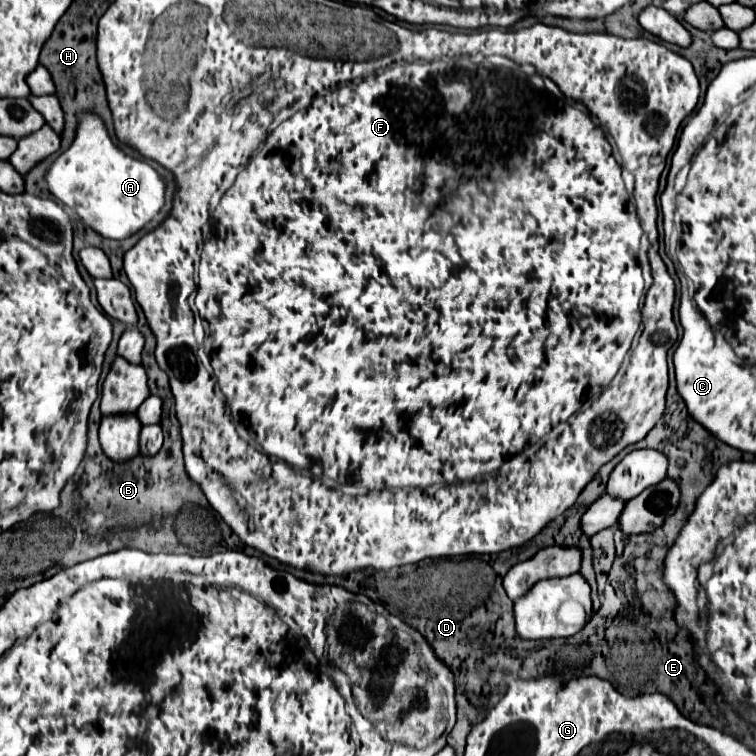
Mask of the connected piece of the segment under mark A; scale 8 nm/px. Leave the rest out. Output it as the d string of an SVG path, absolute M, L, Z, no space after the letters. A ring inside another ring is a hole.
M79 115L73 145L59 155L45 175L47 187L63 205L71 207L83 223L107 239L127 239L149 223L163 207L165 183L159 173L135 157L125 155L105 131L99 115Z

